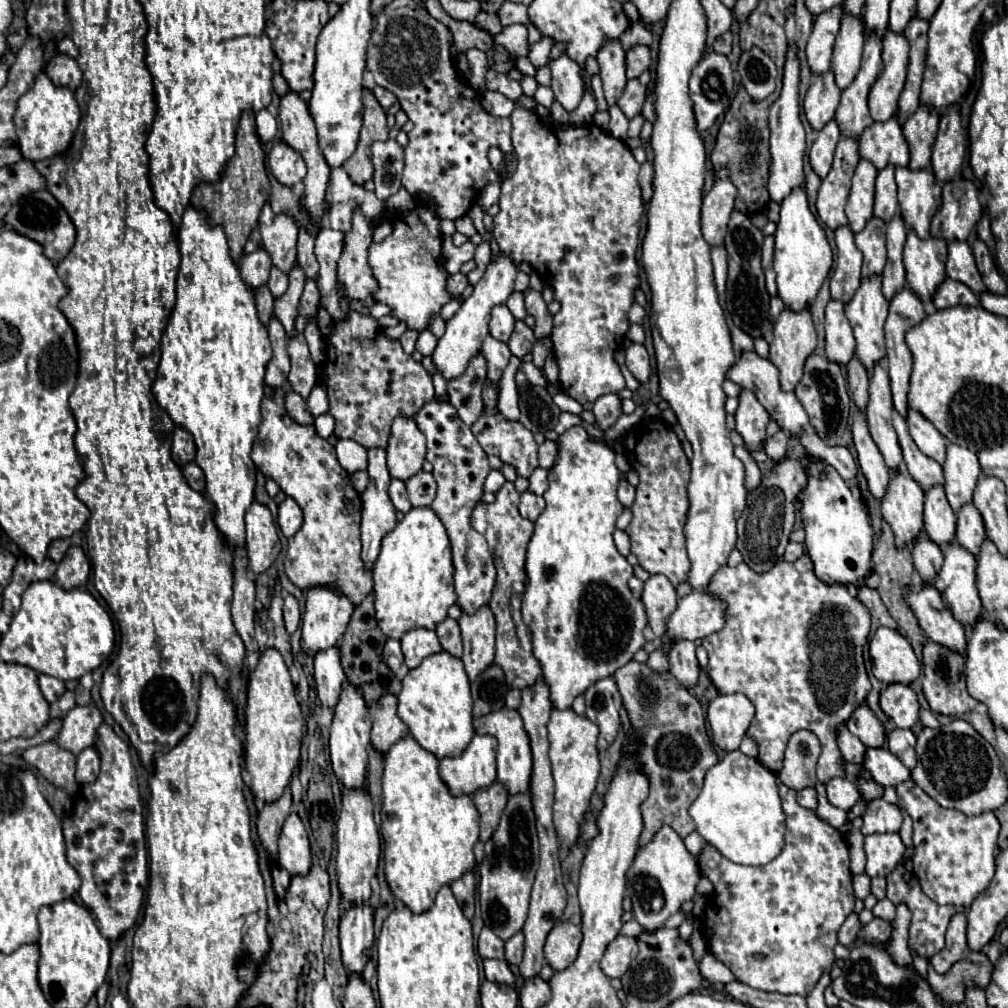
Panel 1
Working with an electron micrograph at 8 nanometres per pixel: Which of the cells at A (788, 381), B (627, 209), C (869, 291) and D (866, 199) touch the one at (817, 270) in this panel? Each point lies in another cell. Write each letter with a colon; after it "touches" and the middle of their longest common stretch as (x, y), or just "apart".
A: touches (796, 310)
B: apart
C: apart
D: apart

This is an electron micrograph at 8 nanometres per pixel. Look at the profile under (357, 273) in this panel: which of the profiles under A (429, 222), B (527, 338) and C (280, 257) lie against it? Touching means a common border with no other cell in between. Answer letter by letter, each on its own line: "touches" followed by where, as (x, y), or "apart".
A: touches (371, 273)
B: apart
C: apart

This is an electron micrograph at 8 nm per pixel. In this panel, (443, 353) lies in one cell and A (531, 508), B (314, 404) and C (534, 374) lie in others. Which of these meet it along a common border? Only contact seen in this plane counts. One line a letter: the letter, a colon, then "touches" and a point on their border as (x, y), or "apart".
A: apart
B: apart
C: apart

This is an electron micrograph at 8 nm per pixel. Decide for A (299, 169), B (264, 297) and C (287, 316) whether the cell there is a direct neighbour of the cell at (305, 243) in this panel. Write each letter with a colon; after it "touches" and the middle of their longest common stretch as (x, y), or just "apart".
A: apart
B: apart
C: touches (302, 269)

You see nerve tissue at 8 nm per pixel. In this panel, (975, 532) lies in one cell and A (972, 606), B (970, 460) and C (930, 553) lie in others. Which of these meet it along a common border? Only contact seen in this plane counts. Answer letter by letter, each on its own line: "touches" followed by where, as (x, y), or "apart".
A: touches (965, 547)
B: touches (963, 504)
C: apart

